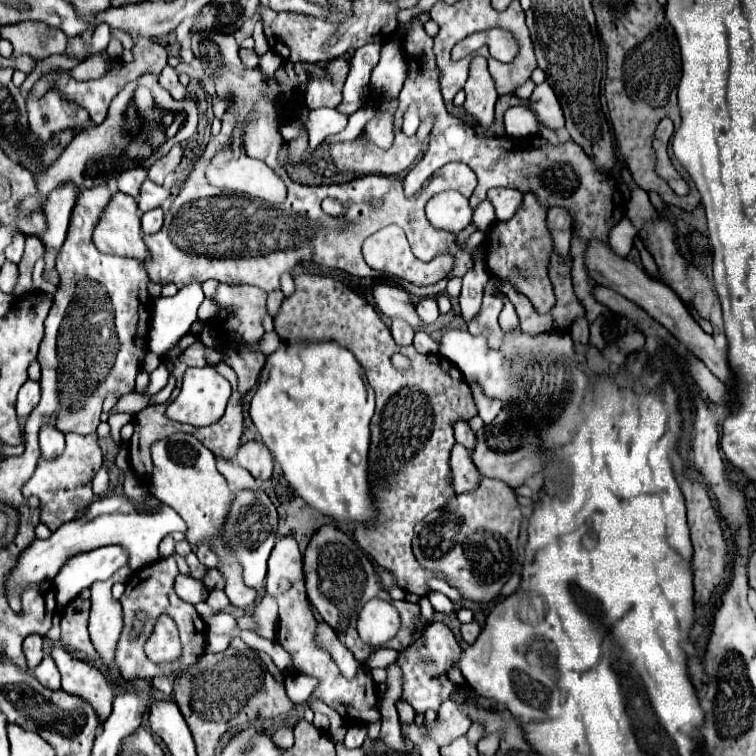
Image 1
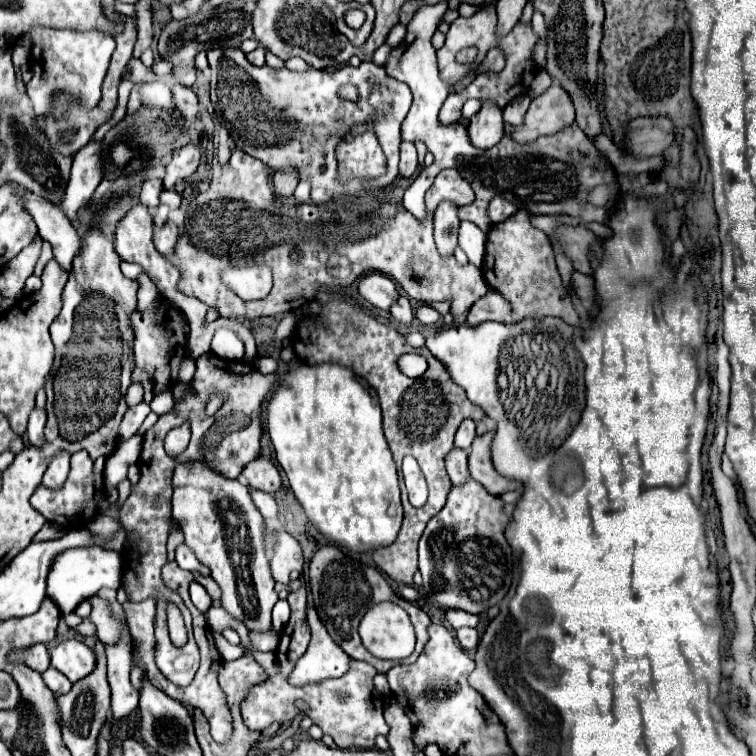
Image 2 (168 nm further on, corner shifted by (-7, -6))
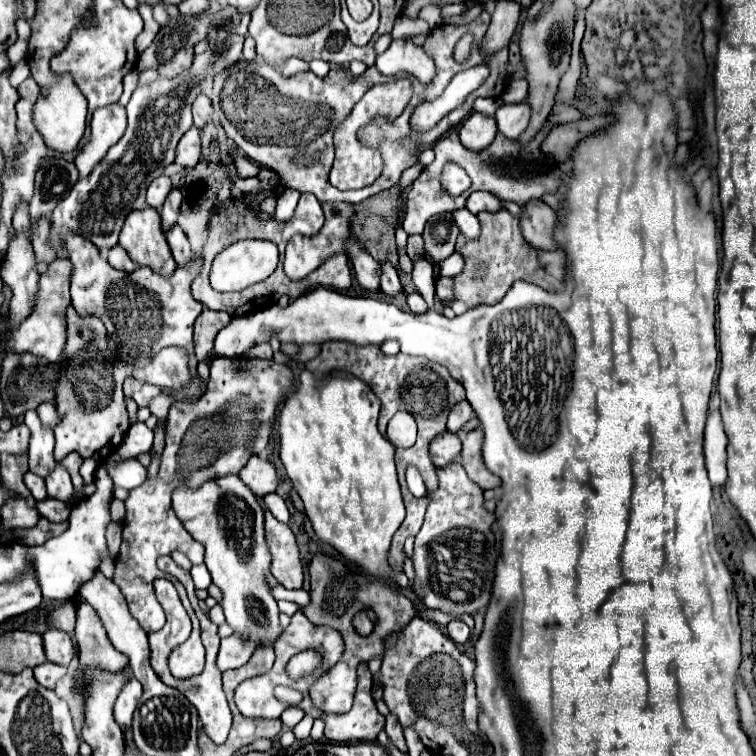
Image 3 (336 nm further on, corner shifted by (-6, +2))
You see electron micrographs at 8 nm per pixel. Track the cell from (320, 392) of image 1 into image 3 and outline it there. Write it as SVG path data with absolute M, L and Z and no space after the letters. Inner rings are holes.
M303 370L299 388L287 396L279 414L281 462L305 504L305 514L319 540L331 544L345 560L359 564L375 578L393 580L399 588L406 588L409 586L407 576L393 570L387 562L391 538L405 518L405 506L395 472L395 446L378 430L380 408L380 400L359 378L329 376L323 382L317 382L309 370Z

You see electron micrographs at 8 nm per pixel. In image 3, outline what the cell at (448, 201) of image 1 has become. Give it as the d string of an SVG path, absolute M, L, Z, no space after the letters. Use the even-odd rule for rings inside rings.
M451 212L435 214L427 220L423 230L423 240L425 240L425 258L431 264L441 262L455 252L455 240L457 240L459 228L453 222L455 220Z

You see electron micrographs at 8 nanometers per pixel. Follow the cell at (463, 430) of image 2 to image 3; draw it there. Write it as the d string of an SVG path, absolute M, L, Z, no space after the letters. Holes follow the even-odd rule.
M467 400L457 402L457 404L451 408L451 412L449 412L447 430L449 430L449 432L459 432L459 428L471 418L471 414L473 414L473 408L471 408L471 404L469 404Z

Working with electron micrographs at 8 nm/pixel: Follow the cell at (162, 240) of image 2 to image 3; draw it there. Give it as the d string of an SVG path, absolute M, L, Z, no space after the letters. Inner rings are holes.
M181 226L171 228L171 232L167 232L165 236L167 236L169 248L171 248L171 252L173 252L173 258L175 258L175 262L177 262L177 268L187 266L187 264L193 260L193 252L191 252L189 240L187 240L185 232L181 230Z

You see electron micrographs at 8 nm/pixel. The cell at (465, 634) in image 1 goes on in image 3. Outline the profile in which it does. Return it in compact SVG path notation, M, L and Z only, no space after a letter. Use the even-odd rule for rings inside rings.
M451 620L447 624L447 636L457 644L465 644L469 640L469 634L471 634L469 626L465 622L461 622L461 620Z

